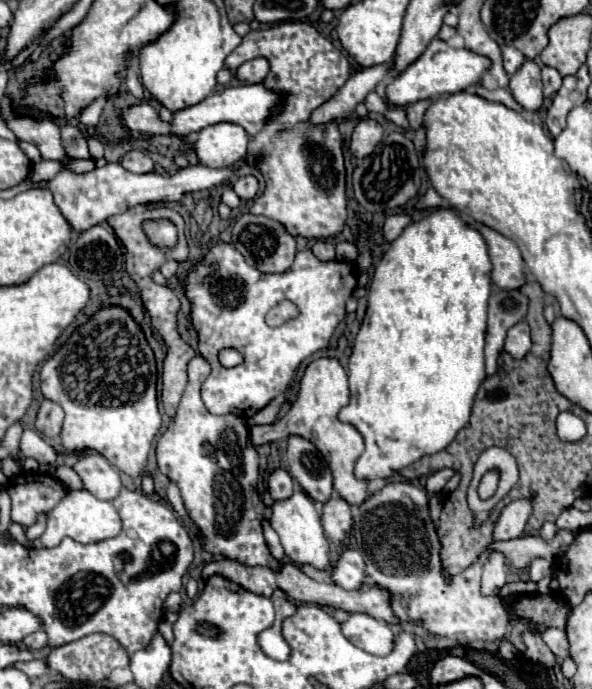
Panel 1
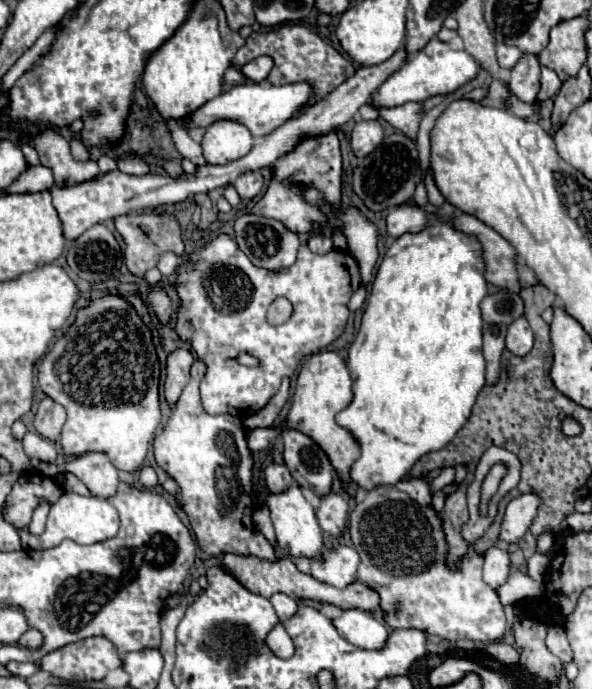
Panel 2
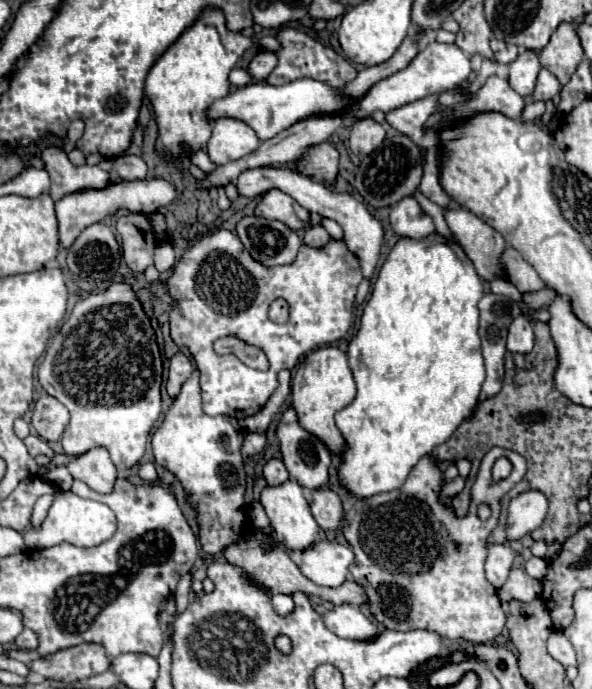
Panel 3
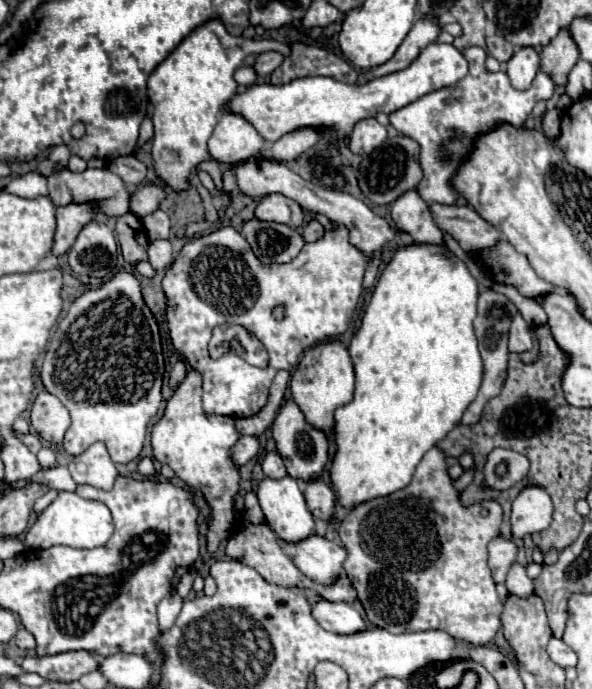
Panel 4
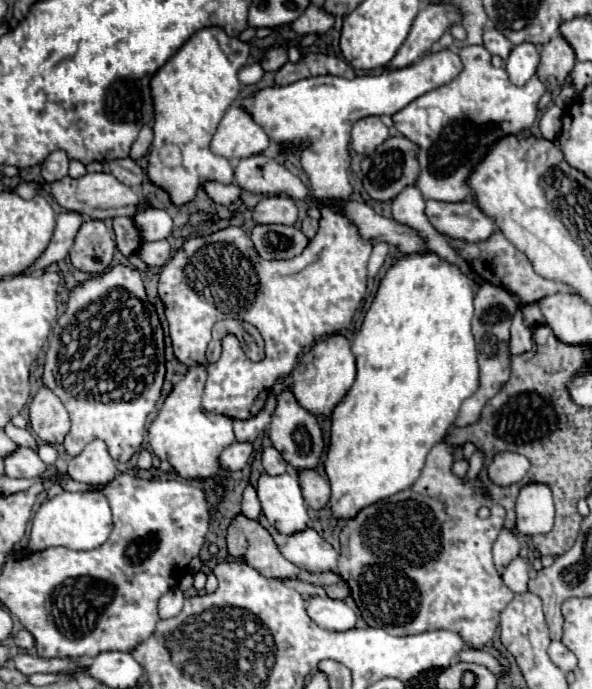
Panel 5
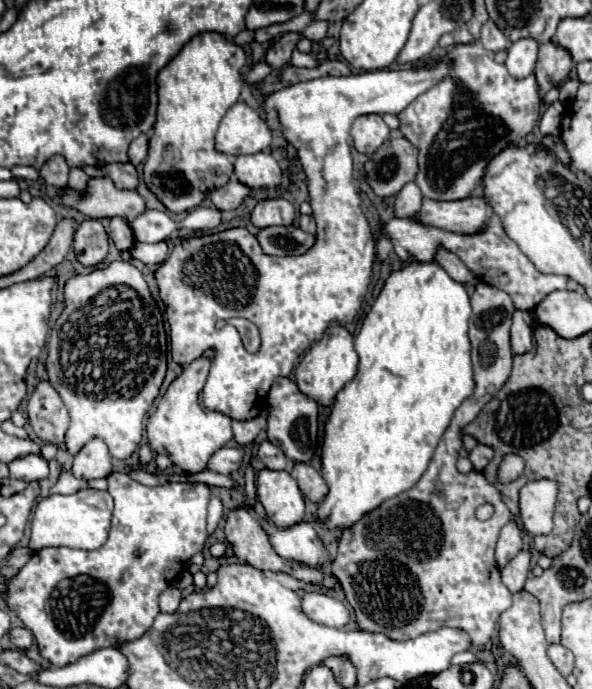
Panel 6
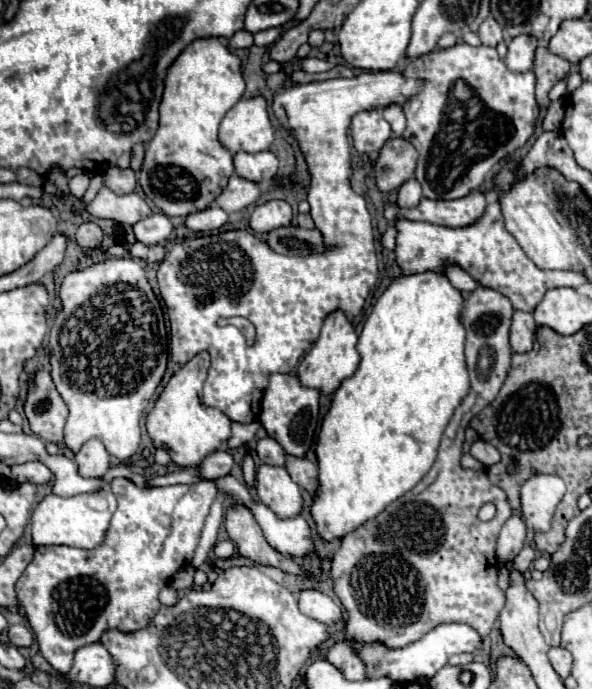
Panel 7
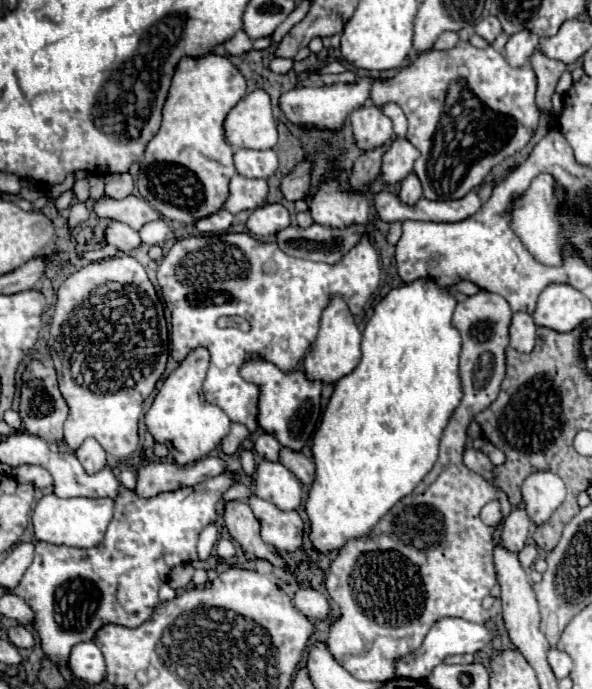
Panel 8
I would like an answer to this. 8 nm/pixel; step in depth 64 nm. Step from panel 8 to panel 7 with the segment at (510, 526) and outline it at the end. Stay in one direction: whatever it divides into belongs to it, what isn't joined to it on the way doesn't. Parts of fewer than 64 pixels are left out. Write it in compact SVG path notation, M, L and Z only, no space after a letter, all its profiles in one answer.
M512 514L508 522L502 526L498 544L496 544L496 554L498 560L514 560L516 554L524 548L526 540L526 522L520 514Z

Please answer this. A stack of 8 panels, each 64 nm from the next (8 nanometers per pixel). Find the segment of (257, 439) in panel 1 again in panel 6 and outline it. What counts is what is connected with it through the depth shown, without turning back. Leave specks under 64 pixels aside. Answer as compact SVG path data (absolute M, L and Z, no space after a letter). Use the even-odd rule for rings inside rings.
M332 322L326 328L322 340L318 340L296 366L294 380L304 394L312 396L320 404L330 404L334 396L344 388L344 384L356 376L356 366L358 354L354 350L354 336L342 324ZM220 448L208 460L208 470L218 474L232 474L242 464L242 450L240 448Z

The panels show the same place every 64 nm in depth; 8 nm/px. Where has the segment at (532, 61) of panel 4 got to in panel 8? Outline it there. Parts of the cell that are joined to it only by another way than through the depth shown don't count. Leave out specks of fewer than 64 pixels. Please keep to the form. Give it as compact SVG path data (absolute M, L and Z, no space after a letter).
M522 30L522 32L516 32L508 38L508 44L506 44L506 60L508 64L512 64L514 68L520 68L524 66L532 52L538 48L538 42L540 38L528 30Z

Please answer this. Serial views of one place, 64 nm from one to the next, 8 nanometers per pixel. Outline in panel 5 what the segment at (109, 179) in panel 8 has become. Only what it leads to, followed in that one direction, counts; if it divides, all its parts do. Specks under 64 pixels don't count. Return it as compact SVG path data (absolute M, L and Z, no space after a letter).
M132 158L106 162L104 164L104 172L116 176L126 186L138 186L142 182L142 178L144 178L144 170Z

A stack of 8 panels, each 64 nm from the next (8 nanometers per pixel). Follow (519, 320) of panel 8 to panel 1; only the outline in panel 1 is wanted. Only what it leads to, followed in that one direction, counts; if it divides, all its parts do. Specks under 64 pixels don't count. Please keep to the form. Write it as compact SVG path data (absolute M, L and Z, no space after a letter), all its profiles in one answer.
M522 320L518 324L514 324L510 330L508 330L508 336L506 336L506 344L504 344L504 350L508 354L512 354L516 360L524 358L526 352L530 350L532 342L530 342L530 326Z

